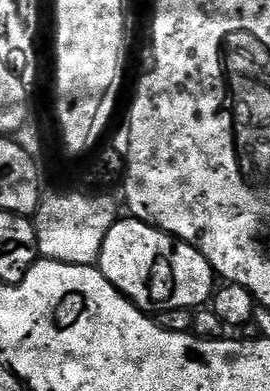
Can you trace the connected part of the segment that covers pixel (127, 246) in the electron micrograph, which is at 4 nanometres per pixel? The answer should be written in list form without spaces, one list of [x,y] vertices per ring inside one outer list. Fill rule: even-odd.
[[[135,218],[117,219],[116,225],[106,234],[106,242],[102,242],[98,267],[100,273],[115,286],[127,300],[132,301],[141,312],[159,314],[166,310],[182,310],[183,308],[199,309],[199,304],[207,305],[214,295],[214,273],[210,262],[194,246],[185,240],[178,240],[147,224],[145,220]]]

